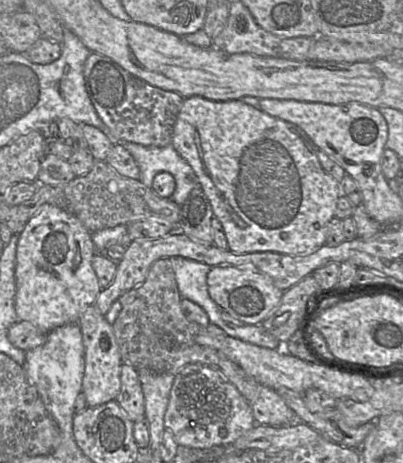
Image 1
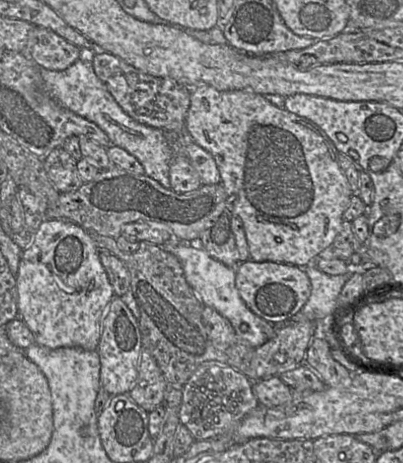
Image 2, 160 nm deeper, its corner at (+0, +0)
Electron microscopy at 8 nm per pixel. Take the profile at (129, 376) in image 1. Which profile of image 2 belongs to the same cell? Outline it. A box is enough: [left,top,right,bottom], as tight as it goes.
[128,350,168,412]

